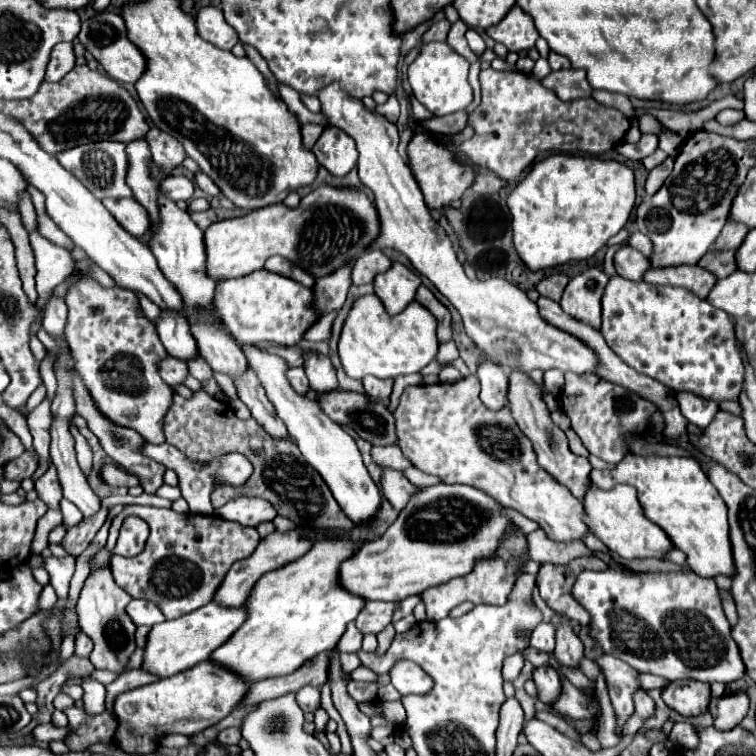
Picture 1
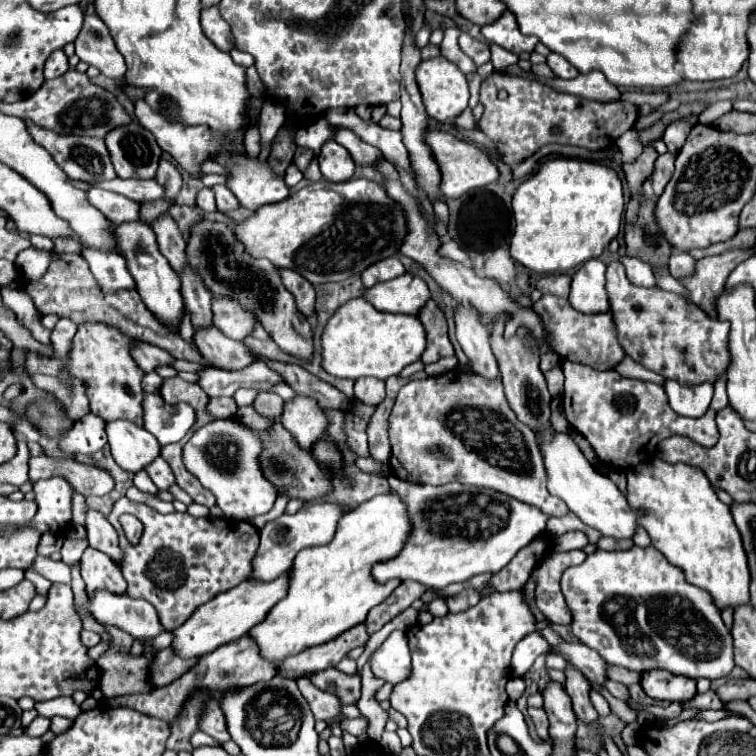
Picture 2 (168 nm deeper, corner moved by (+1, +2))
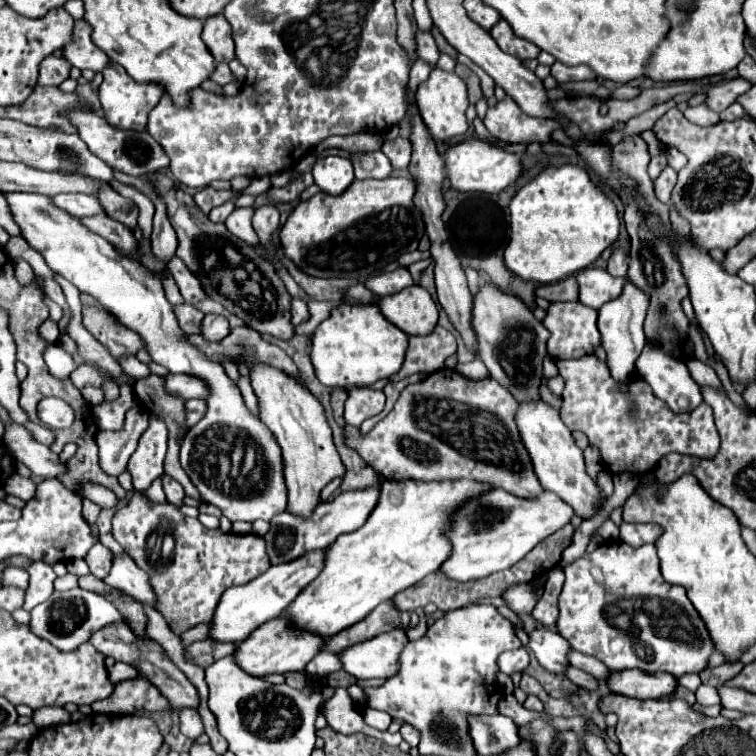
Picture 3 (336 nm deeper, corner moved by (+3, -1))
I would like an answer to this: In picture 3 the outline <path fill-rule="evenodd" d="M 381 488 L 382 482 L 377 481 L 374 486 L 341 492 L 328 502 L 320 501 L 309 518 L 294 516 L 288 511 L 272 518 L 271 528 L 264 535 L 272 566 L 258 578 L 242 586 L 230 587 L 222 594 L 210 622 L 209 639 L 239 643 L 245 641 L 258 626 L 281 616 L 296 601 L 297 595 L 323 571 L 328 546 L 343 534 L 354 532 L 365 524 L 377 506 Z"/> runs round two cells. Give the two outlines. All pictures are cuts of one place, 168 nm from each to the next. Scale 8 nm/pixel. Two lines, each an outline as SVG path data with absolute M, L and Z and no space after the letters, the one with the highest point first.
M377 481L374 486L360 487L360 489L341 492L339 496L328 502L320 501L309 518L294 516L286 511L277 514L270 521L270 529L264 535L268 556L274 564L282 564L300 558L313 550L328 548L330 544L337 541L343 534L354 532L365 524L371 511L377 506L381 495L382 482Z
M326 548L313 550L303 554L300 558L272 565L258 578L250 580L242 586L228 588L222 594L215 609L213 621L210 622L212 628L209 639L217 640L217 642L239 643L245 641L245 638L257 630L258 626L265 625L265 622L269 622L272 618L281 616L285 609L296 601L297 595L323 571L325 560Z

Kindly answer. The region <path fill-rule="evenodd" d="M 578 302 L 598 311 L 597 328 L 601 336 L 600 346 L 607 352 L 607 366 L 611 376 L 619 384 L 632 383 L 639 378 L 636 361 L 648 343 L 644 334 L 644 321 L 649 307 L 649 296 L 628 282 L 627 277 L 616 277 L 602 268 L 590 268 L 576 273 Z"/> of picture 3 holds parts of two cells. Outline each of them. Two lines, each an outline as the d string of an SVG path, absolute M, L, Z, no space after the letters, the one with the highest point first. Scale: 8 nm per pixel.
M590 268L576 273L578 283L578 302L599 311L606 302L619 298L624 293L627 277L616 277L602 268Z
M627 282L624 293L613 301L606 302L598 311L597 328L601 336L600 346L607 352L607 366L611 376L619 384L632 383L639 378L636 373L636 361L648 343L644 334L644 321L649 307L649 296Z

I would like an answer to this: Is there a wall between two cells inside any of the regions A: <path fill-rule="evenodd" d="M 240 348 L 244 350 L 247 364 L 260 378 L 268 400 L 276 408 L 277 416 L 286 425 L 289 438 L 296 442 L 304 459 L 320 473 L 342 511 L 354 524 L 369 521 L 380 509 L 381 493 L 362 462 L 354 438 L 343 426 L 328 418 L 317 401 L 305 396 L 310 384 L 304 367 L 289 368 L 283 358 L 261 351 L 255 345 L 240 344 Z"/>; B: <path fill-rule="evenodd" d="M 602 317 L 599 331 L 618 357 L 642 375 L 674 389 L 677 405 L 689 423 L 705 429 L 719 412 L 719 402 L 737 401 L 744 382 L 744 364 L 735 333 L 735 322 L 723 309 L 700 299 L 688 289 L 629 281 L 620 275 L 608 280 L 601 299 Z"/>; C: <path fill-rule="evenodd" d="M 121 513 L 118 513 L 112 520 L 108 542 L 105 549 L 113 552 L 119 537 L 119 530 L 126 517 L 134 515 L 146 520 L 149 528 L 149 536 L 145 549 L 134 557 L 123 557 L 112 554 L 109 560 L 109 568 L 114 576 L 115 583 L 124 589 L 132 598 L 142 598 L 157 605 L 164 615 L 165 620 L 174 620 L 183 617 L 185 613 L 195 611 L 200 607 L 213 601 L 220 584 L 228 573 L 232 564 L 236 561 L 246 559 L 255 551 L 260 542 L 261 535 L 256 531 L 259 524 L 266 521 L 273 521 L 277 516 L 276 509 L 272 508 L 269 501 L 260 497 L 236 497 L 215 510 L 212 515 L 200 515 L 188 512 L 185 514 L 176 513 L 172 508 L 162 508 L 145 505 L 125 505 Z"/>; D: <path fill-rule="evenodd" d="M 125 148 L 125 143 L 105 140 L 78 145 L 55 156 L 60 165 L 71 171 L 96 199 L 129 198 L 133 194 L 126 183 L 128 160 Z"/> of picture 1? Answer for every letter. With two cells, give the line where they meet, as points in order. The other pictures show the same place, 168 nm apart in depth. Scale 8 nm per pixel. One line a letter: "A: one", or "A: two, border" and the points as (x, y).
A: two, border (288, 367), (286, 369), (287, 382), (297, 392), (304, 394)
B: two, border (676, 392), (686, 390), (718, 402)
C: two, border (215, 515), (246, 527), (255, 528)
D: one

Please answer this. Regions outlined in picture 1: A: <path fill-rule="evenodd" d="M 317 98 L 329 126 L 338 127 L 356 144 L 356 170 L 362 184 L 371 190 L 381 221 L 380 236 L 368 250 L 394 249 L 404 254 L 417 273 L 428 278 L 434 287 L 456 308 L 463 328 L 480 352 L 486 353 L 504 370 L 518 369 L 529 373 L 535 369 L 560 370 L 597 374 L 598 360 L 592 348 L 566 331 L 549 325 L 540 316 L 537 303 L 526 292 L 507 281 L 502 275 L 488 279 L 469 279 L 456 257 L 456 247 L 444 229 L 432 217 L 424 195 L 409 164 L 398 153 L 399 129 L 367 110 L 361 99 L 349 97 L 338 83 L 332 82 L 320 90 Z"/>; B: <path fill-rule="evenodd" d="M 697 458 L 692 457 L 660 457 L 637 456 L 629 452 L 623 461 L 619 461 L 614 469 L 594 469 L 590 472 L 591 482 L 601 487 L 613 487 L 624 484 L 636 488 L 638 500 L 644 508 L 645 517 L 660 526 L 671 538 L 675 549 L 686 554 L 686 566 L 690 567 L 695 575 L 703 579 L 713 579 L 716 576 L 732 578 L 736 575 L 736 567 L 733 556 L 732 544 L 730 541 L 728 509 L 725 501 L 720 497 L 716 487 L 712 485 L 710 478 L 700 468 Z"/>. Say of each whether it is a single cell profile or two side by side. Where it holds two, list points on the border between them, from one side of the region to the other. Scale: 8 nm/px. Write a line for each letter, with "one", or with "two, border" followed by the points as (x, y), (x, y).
A: one
B: one

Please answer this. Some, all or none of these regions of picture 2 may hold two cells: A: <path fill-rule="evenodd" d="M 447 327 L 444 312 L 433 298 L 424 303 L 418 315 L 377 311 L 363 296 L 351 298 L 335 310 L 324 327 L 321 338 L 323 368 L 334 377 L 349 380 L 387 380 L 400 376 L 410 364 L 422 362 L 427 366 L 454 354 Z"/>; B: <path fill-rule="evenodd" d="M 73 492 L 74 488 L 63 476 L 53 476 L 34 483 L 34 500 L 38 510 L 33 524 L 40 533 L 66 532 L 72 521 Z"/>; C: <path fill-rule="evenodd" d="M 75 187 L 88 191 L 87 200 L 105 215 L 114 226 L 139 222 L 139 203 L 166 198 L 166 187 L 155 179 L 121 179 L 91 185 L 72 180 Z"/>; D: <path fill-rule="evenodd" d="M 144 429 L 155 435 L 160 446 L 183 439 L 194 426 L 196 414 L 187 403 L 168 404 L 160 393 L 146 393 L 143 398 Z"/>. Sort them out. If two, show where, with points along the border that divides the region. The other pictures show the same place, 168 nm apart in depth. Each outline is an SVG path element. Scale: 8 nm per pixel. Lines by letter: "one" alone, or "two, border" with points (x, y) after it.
A: two, border (418, 315), (418, 319), (426, 333), (426, 344), (419, 359), (420, 361)
B: one
C: two, border (88, 191), (93, 186), (97, 186), (116, 191), (134, 199), (138, 203)
D: one

